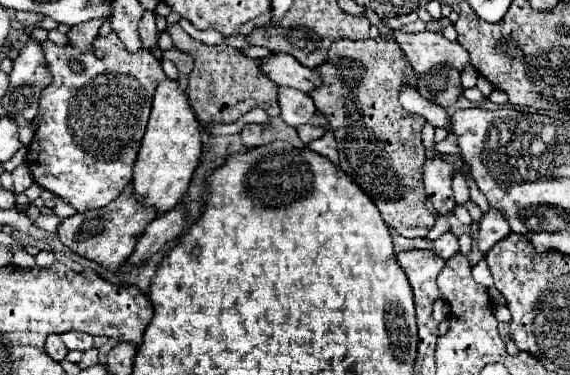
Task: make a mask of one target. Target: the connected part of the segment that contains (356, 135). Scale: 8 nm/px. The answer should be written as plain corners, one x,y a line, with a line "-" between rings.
369,38
361,42
339,40
331,44
327,60
317,70
323,76
323,86
311,92
309,96
313,98
317,110
329,120
329,128
337,138
339,166
343,166
343,172
375,202
387,226
395,228
407,238
425,238
439,214
427,210
423,196
421,128
425,118
405,112
397,100
403,82
417,86
415,72
409,68
401,48
397,46
397,42
389,42
383,38

